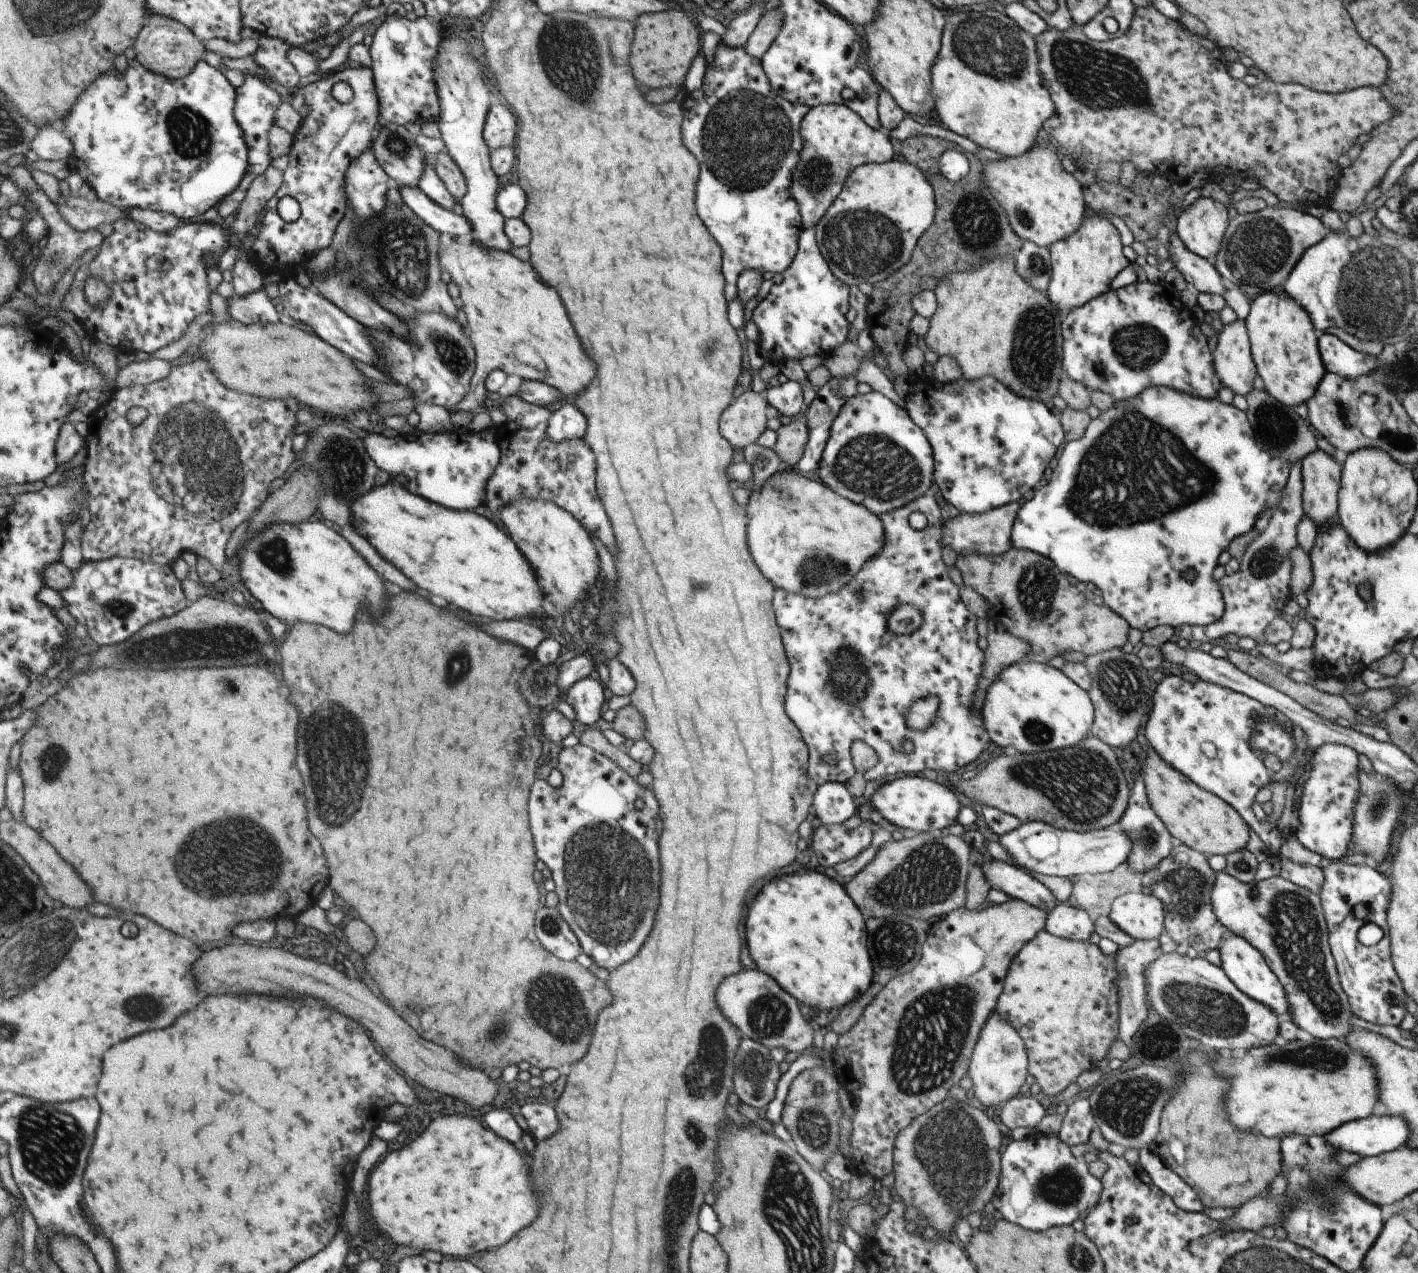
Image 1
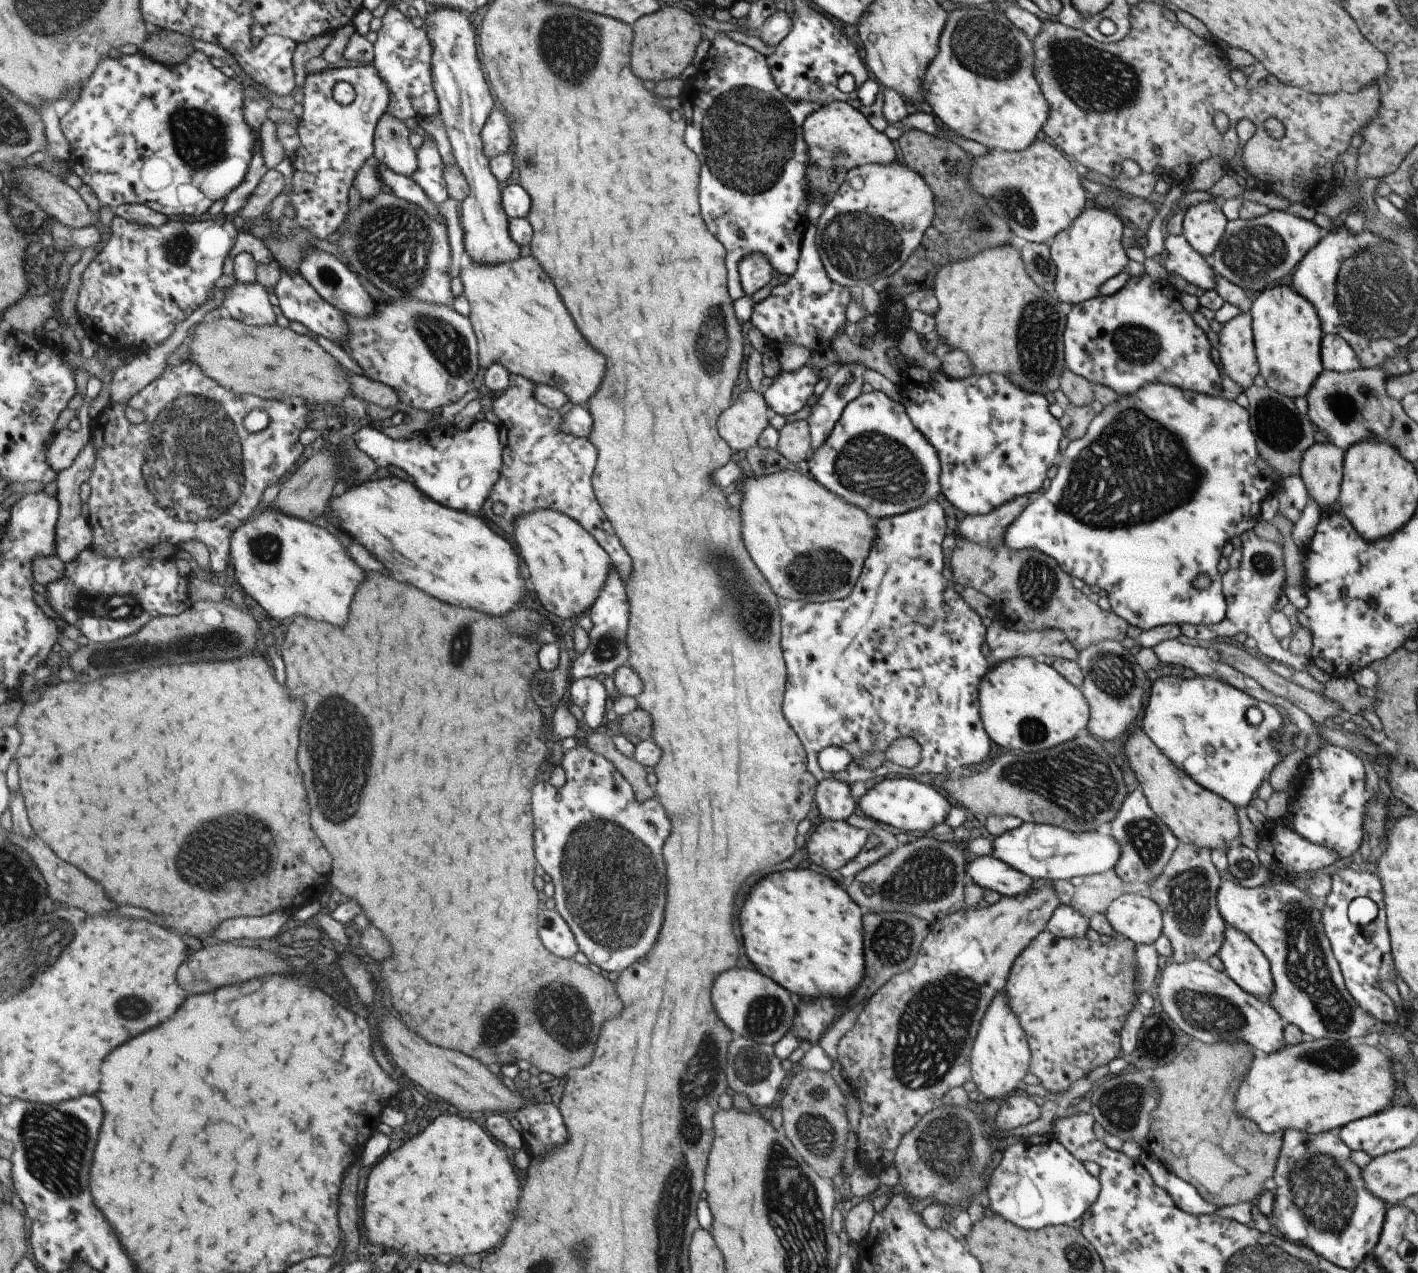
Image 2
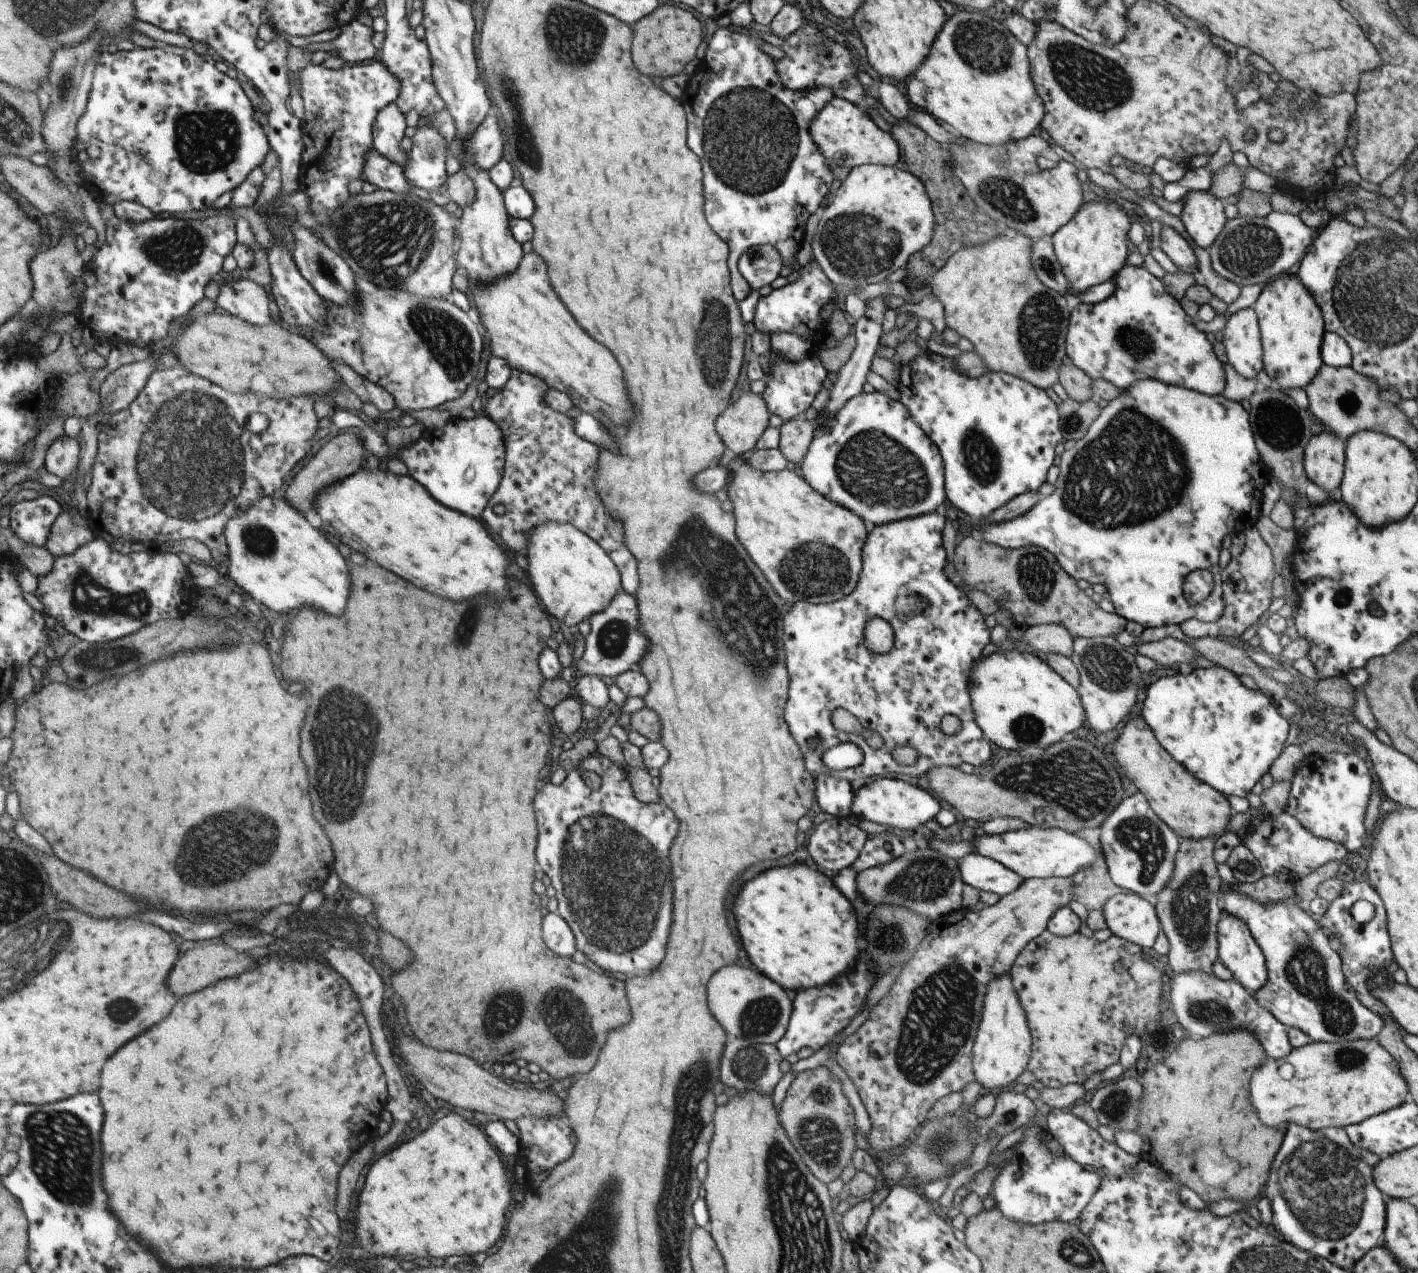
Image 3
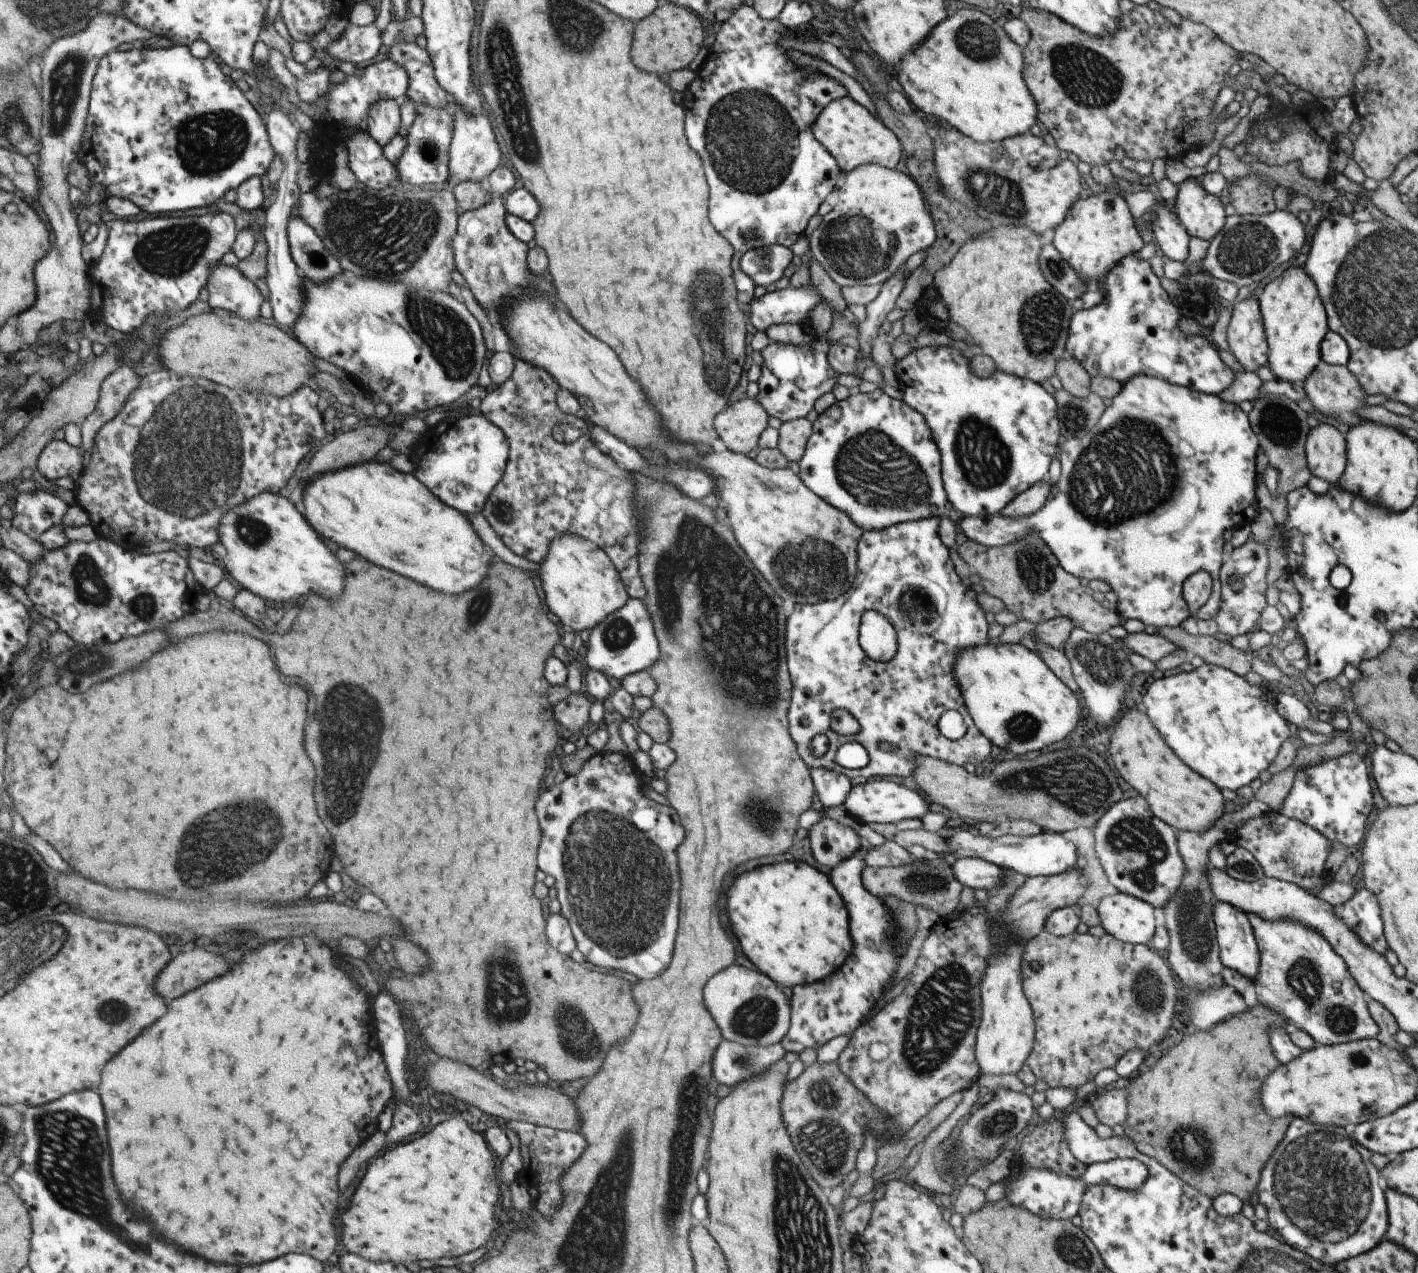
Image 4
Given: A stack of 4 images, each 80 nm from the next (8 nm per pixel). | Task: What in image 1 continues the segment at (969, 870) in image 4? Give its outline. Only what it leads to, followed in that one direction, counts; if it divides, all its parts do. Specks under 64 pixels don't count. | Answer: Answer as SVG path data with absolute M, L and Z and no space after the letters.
M985 858L981 870L983 880L990 884L990 888L996 887L1010 898L1047 910L1056 904L1055 898L1036 877L1019 867Z

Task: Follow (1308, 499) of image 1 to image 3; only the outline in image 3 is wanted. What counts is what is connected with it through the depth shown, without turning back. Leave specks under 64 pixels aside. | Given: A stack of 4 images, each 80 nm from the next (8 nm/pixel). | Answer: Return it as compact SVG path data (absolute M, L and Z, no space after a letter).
M1329 431L1309 437L1302 460L1308 481L1327 492L1340 486L1345 462L1344 443Z

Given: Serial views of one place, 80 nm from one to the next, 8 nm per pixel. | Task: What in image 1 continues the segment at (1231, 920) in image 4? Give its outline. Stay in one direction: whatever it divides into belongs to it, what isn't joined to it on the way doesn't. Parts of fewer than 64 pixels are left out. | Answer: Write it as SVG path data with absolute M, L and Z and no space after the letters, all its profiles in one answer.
M1234 935L1225 938L1223 945L1218 948L1220 956L1220 967L1227 975L1227 978L1249 998L1259 1001L1267 1006L1271 1012L1279 1017L1290 1018L1290 1005L1286 1000L1281 984L1267 966L1266 960L1261 956L1258 950L1255 950L1244 938Z

